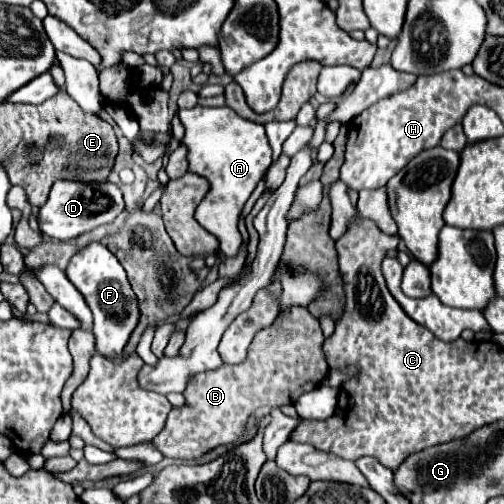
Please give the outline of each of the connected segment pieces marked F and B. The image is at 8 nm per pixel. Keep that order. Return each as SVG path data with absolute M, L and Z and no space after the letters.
M90 243L84 249L80 249L68 263L66 275L72 281L72 285L84 295L90 311L94 313L94 335L96 335L96 351L104 357L120 357L122 349L134 331L140 311L138 301L134 297L134 291L126 279L126 271L120 265L120 261L102 245L102 243Z
M296 307L286 315L284 319L274 321L270 327L262 329L256 333L248 357L244 363L238 365L222 365L218 371L206 371L198 373L188 381L188 387L184 391L186 397L186 407L172 409L166 421L166 427L154 437L154 447L164 455L164 457L174 457L174 459L198 459L206 451L218 447L218 445L232 445L240 443L240 437L244 433L244 423L246 419L262 405L270 407L280 407L280 405L290 405L296 403L296 399L314 387L318 387L326 373L330 371L326 363L326 355L322 351L324 335L320 329L320 321L314 319L306 309L302 311Z

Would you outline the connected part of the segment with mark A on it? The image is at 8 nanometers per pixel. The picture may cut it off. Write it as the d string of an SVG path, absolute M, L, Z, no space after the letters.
M194 107L180 109L178 117L184 125L184 137L180 145L188 149L188 171L196 173L210 183L210 191L196 207L194 219L210 231L226 257L234 257L240 247L238 219L242 209L272 165L272 149L264 133L264 125L246 121L230 107Z

